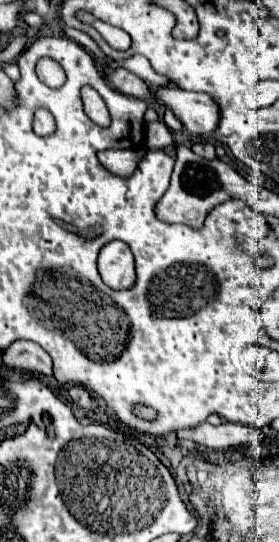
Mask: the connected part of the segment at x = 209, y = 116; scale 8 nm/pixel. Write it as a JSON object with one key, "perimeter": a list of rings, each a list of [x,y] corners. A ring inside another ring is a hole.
{"perimeter":[[[161,87],[155,97],[175,111],[185,129],[193,135],[213,135],[217,131],[221,111],[219,105],[207,93],[183,91],[179,87]]]}

